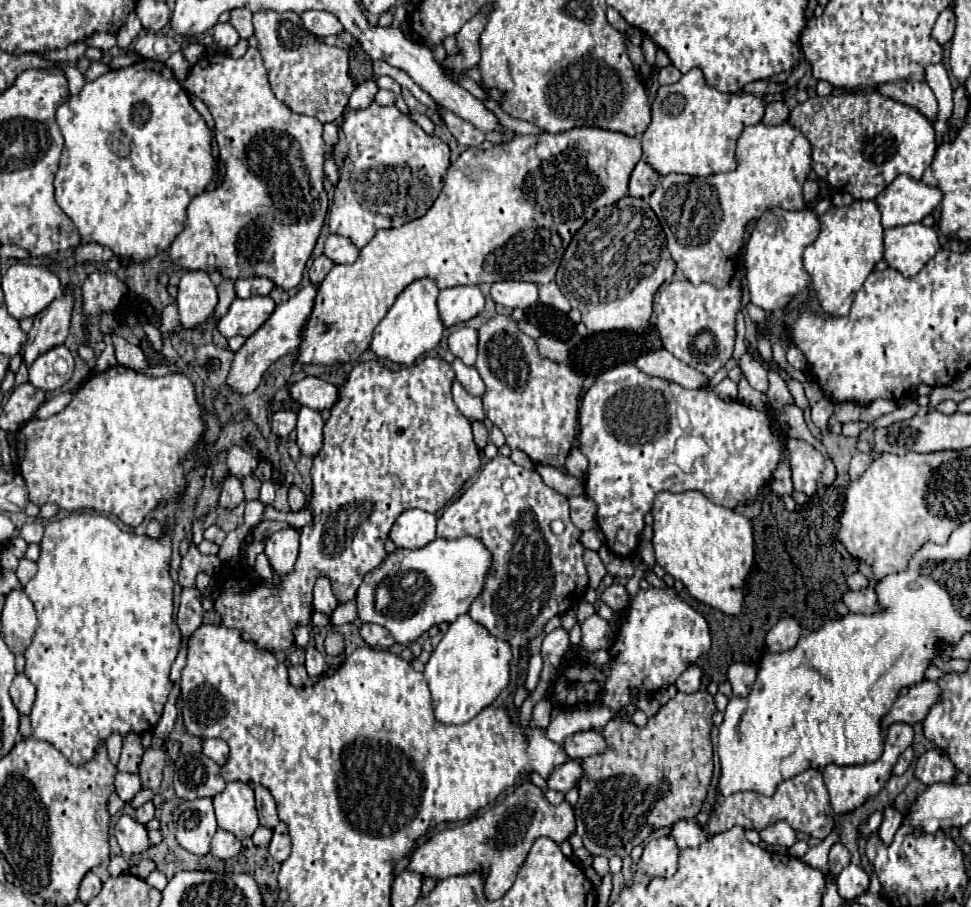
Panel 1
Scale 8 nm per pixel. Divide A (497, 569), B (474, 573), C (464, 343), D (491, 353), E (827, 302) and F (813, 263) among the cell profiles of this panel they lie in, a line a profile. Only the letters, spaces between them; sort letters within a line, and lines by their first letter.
A
B
C
D
E F

